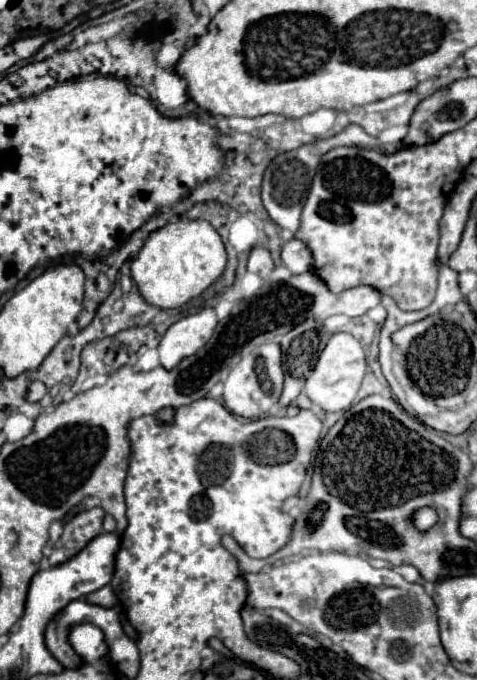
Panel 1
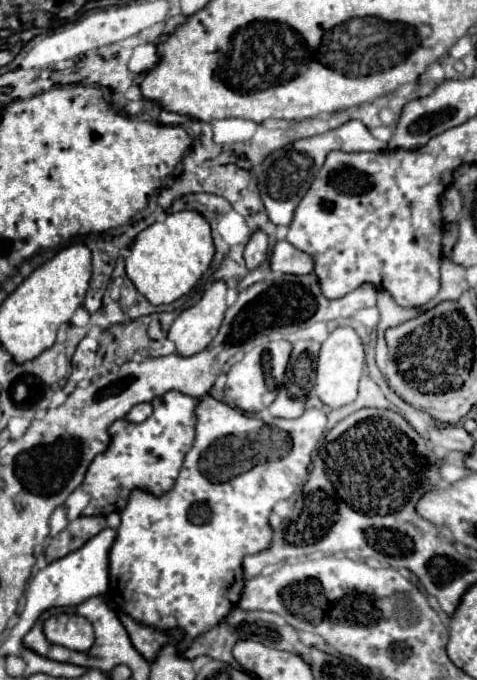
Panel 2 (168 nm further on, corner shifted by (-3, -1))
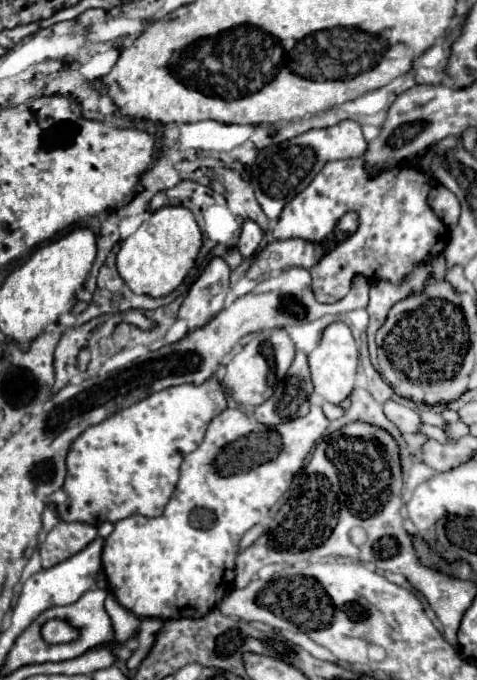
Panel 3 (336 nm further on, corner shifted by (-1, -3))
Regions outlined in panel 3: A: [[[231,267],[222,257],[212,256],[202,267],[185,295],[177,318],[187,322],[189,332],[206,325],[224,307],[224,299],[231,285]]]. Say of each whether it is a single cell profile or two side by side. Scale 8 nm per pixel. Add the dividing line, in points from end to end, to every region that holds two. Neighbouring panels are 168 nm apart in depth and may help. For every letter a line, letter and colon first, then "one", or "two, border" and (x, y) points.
A: one

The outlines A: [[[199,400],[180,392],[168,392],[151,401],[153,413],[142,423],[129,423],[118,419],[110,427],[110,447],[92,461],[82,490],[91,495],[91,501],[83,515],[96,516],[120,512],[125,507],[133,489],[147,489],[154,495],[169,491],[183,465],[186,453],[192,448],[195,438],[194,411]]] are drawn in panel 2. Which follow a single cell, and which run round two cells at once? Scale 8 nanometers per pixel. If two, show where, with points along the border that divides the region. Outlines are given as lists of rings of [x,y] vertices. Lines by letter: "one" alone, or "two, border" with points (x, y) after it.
A: one

